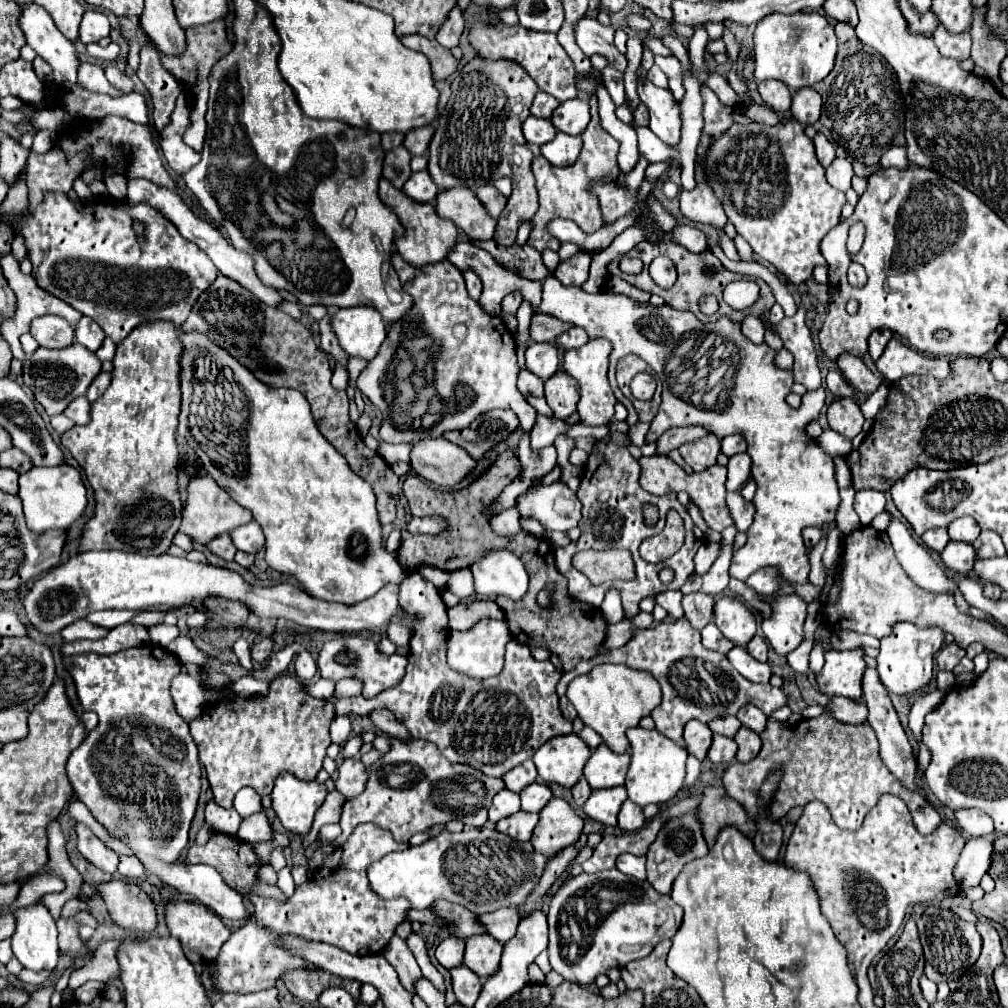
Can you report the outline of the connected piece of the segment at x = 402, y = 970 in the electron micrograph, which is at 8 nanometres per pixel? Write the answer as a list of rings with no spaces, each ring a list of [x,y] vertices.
[[[394,936],[390,940],[390,944],[386,946],[386,950],[384,950],[384,956],[396,968],[398,978],[402,980],[402,986],[408,992],[416,994],[416,982],[422,978],[422,972],[420,972],[416,960],[414,960],[410,948],[406,946],[406,942],[402,938]]]

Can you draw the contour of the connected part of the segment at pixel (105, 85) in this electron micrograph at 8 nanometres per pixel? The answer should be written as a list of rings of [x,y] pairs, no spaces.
[[[82,64],[78,70],[78,84],[86,90],[100,92],[100,94],[110,94],[112,97],[122,96],[123,93],[115,89],[104,74],[104,68],[98,64]]]

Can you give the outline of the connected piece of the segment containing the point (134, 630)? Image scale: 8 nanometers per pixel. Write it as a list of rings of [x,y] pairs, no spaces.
[[[126,622],[120,624],[116,628],[112,628],[108,632],[106,638],[102,640],[78,640],[78,642],[64,642],[62,652],[66,656],[70,654],[84,654],[84,652],[98,652],[98,654],[114,654],[118,650],[126,650],[138,644],[148,644],[150,642],[150,634],[148,628],[134,624],[134,622]]]

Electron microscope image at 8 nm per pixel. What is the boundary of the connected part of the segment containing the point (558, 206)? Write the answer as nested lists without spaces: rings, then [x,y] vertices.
[[[592,96],[589,100],[590,112],[592,112],[592,120],[588,124],[588,128],[581,134],[583,141],[582,152],[578,156],[578,160],[572,166],[560,168],[560,166],[552,166],[544,156],[534,158],[532,162],[532,172],[536,178],[536,188],[540,190],[540,208],[534,214],[532,222],[532,232],[530,232],[530,240],[528,244],[534,246],[538,252],[542,252],[544,248],[552,248],[554,252],[560,248],[560,242],[546,230],[548,222],[554,218],[568,218],[574,220],[584,232],[596,232],[604,226],[604,218],[602,218],[602,210],[598,204],[598,198],[590,192],[590,184],[592,182],[618,182],[620,178],[620,168],[616,162],[616,154],[618,154],[618,140],[614,140],[602,126],[600,126],[600,116],[598,116],[598,101],[596,96]]]

